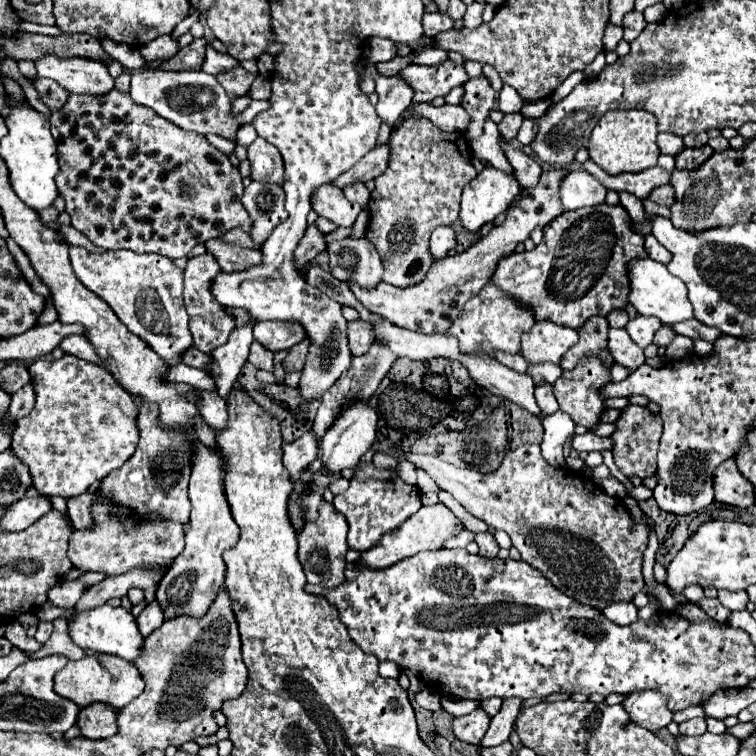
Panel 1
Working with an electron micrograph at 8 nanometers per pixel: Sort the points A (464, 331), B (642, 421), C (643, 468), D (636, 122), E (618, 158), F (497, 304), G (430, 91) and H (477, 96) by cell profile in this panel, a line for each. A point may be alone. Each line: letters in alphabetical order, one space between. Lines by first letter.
A F
B C
D E
G
H

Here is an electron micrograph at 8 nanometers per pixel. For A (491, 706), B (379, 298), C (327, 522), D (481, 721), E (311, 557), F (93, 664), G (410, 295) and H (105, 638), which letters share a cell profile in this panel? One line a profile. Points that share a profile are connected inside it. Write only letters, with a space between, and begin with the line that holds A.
A
B G
C E
D
F
H

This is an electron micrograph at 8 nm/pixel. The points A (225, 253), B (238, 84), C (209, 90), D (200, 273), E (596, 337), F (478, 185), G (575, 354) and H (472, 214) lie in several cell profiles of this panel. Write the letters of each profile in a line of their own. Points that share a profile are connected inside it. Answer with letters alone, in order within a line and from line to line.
A
B
C
D
E G
F H

